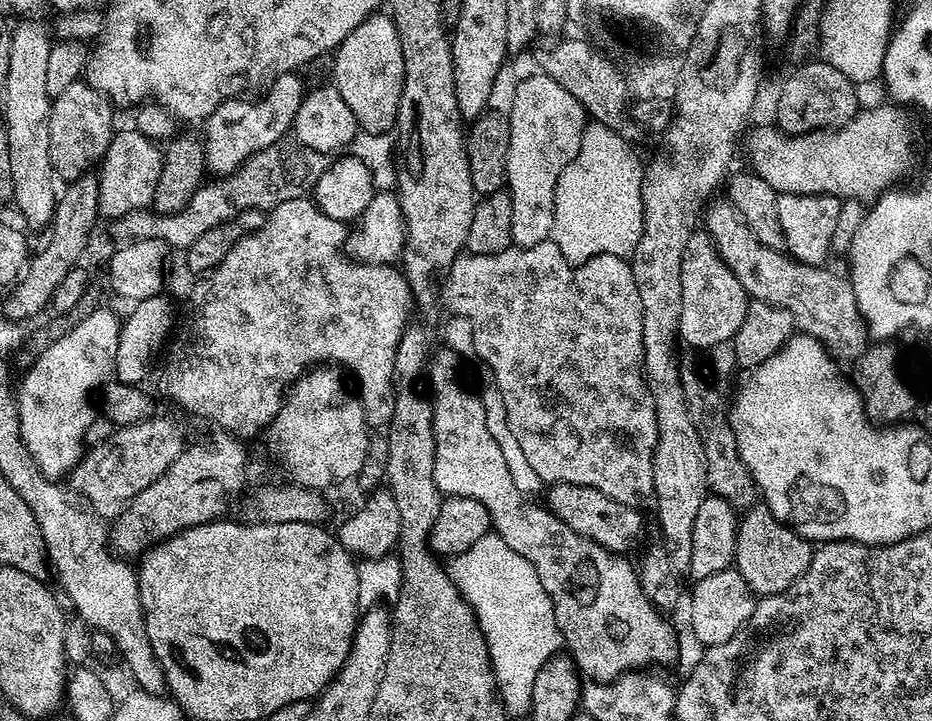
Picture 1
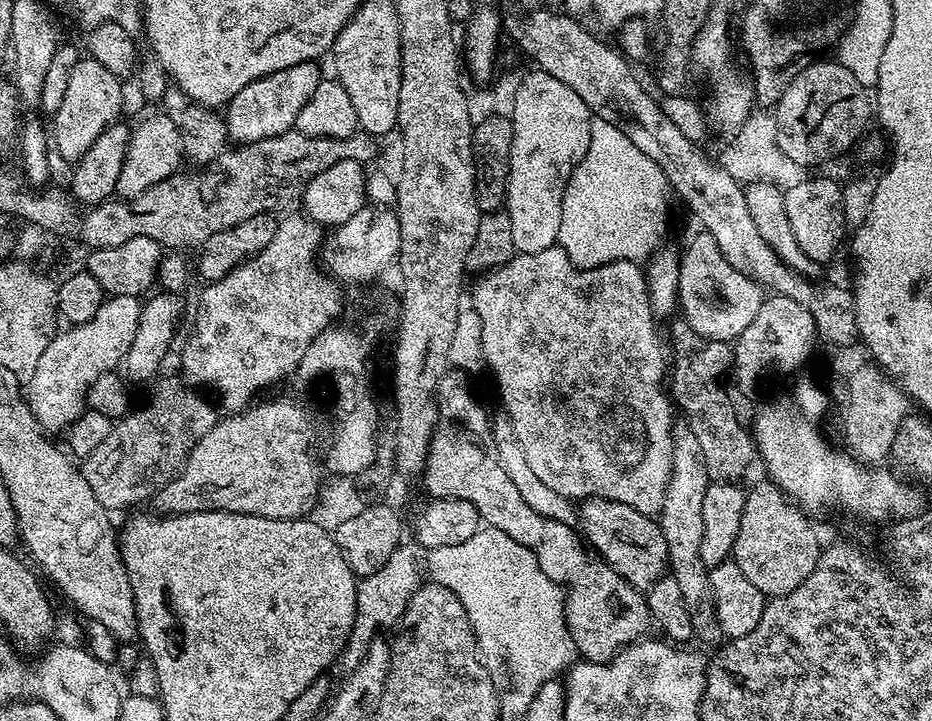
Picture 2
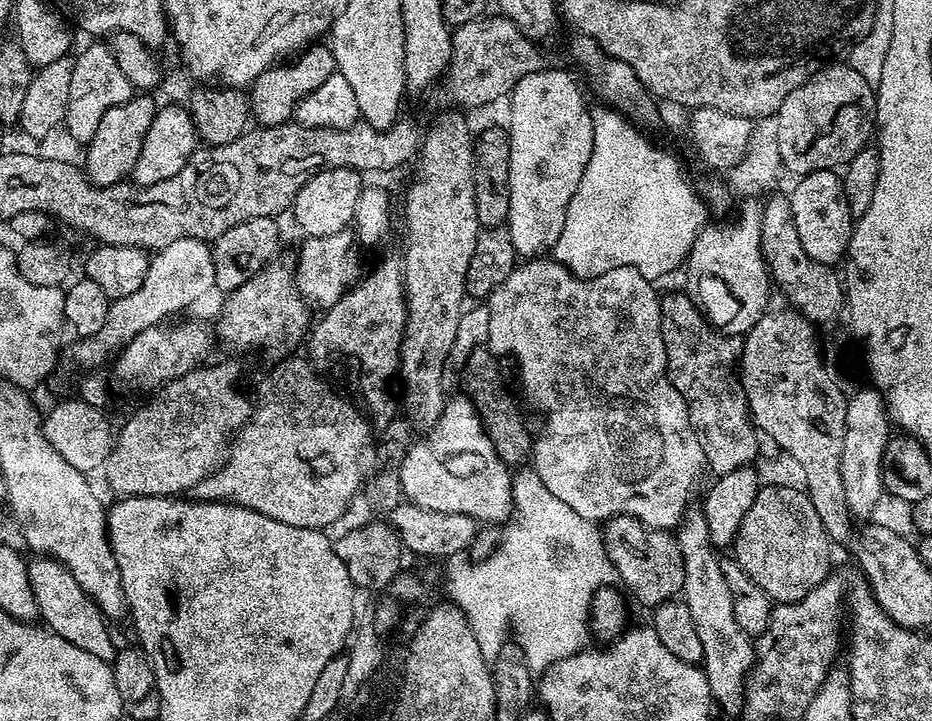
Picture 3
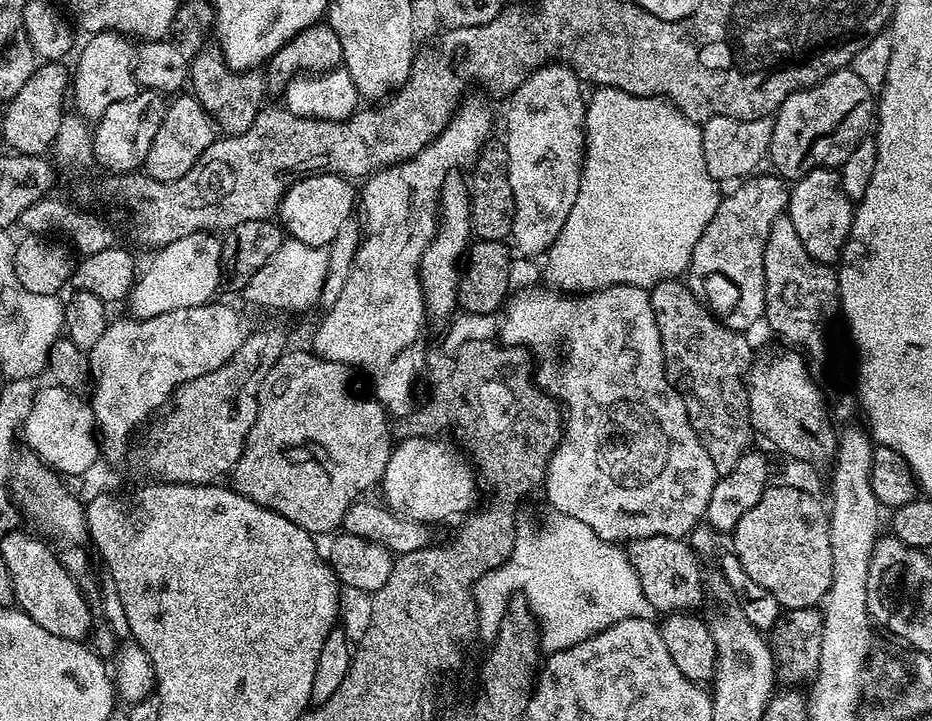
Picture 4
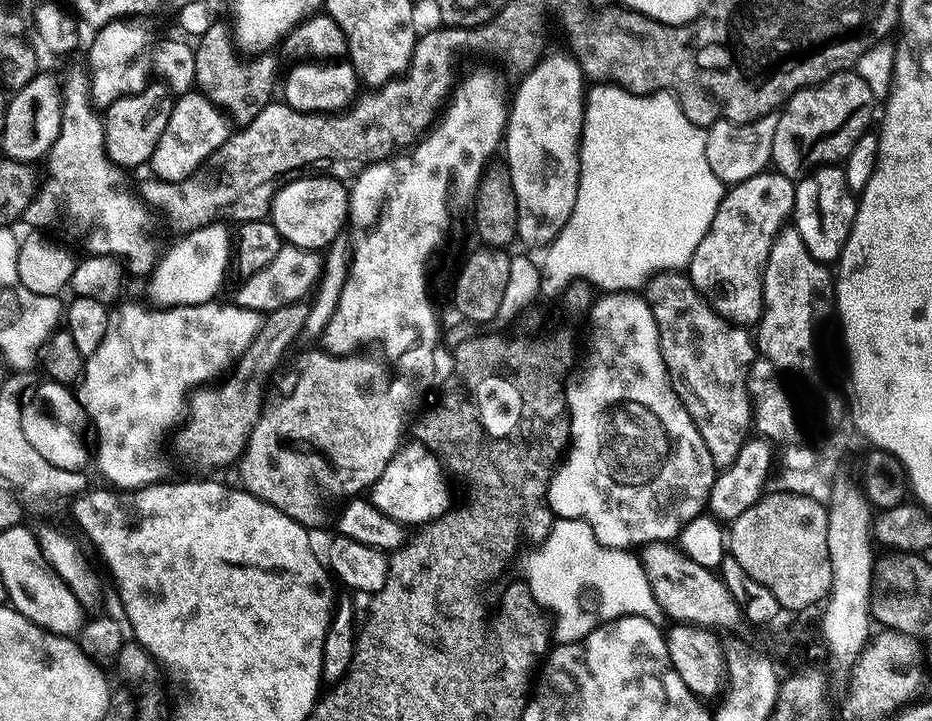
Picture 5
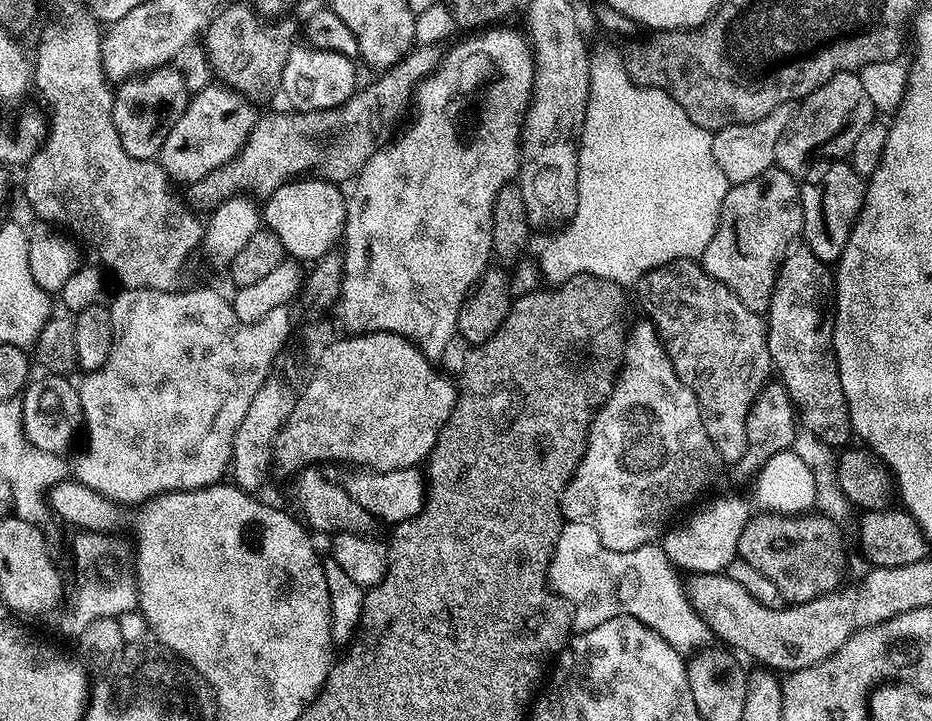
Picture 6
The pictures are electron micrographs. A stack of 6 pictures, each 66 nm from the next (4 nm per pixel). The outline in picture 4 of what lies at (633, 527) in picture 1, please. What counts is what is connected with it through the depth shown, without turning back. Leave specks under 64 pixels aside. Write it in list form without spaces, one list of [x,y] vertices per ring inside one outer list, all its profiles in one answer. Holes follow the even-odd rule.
[[[643,536],[627,545],[628,561],[638,574],[638,582],[642,586],[642,594],[646,594],[646,602],[650,602],[653,610],[660,614],[688,614],[706,600],[706,576],[700,573],[697,553],[692,551],[691,543],[675,536]]]

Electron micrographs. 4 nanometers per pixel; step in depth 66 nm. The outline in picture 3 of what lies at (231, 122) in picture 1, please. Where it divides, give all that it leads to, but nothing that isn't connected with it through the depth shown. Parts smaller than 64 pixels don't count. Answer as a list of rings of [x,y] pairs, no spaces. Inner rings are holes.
[[[324,42],[309,44],[295,58],[273,64],[272,67],[262,70],[262,74],[258,74],[258,78],[252,81],[246,92],[251,119],[266,128],[289,123],[293,119],[298,102],[306,98],[306,94],[318,90],[318,86],[322,86],[322,82],[326,82],[326,78],[336,72],[331,47]]]

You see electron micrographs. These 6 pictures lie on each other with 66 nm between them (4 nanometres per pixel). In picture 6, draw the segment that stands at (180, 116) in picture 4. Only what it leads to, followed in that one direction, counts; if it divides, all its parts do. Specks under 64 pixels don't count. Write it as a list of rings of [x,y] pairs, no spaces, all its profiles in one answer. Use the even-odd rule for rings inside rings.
[[[212,82],[189,99],[186,110],[166,134],[158,163],[173,181],[181,180],[184,186],[206,178],[242,150],[250,138],[258,119],[253,101],[220,82]]]

